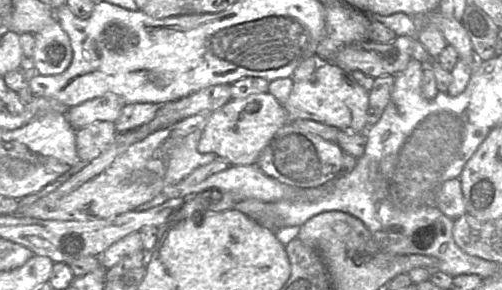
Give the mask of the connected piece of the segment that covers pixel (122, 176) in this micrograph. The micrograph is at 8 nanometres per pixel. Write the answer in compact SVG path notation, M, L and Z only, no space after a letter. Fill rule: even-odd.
M208 114L192 115L151 133L145 139L132 144L94 179L58 200L44 196L31 205L23 206L20 209L21 215L43 220L70 221L106 219L135 210L162 193L165 188L181 182L199 166L209 164L218 158L214 153L200 153L197 149ZM142 171L153 172L159 178L152 183L136 183L135 176Z

